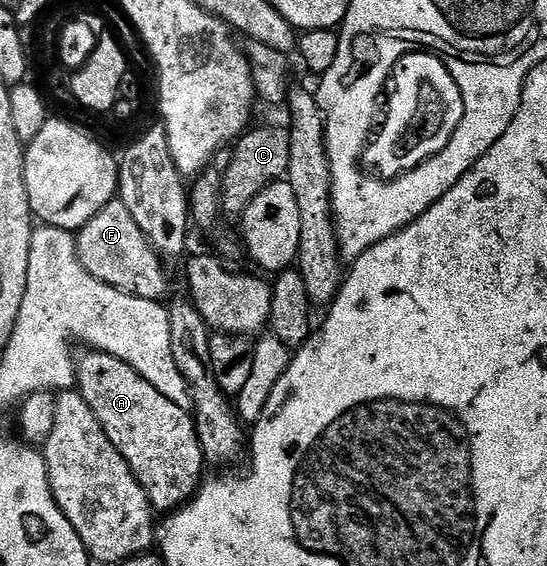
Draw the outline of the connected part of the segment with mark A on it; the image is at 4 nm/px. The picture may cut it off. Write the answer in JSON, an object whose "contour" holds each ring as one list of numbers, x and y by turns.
{"contour":[[85,350,82,353,75,360,76,391,91,406,91,414,103,426,111,446,131,466,131,474,143,486,154,513,168,514,188,504,203,483,201,471,207,468,190,409,175,406,171,398,163,398,127,362,119,362,119,358,106,352]]}

